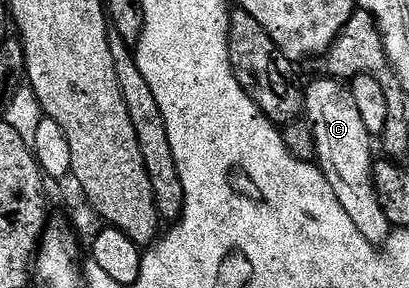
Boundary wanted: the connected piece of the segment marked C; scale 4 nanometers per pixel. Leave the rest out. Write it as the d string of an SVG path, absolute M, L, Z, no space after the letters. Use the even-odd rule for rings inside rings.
M323 77L307 84L304 93L304 117L315 139L315 162L333 189L338 203L350 216L350 221L371 244L381 246L391 235L392 226L378 201L373 177L374 154L372 136L359 116L351 86L344 87L339 78Z

